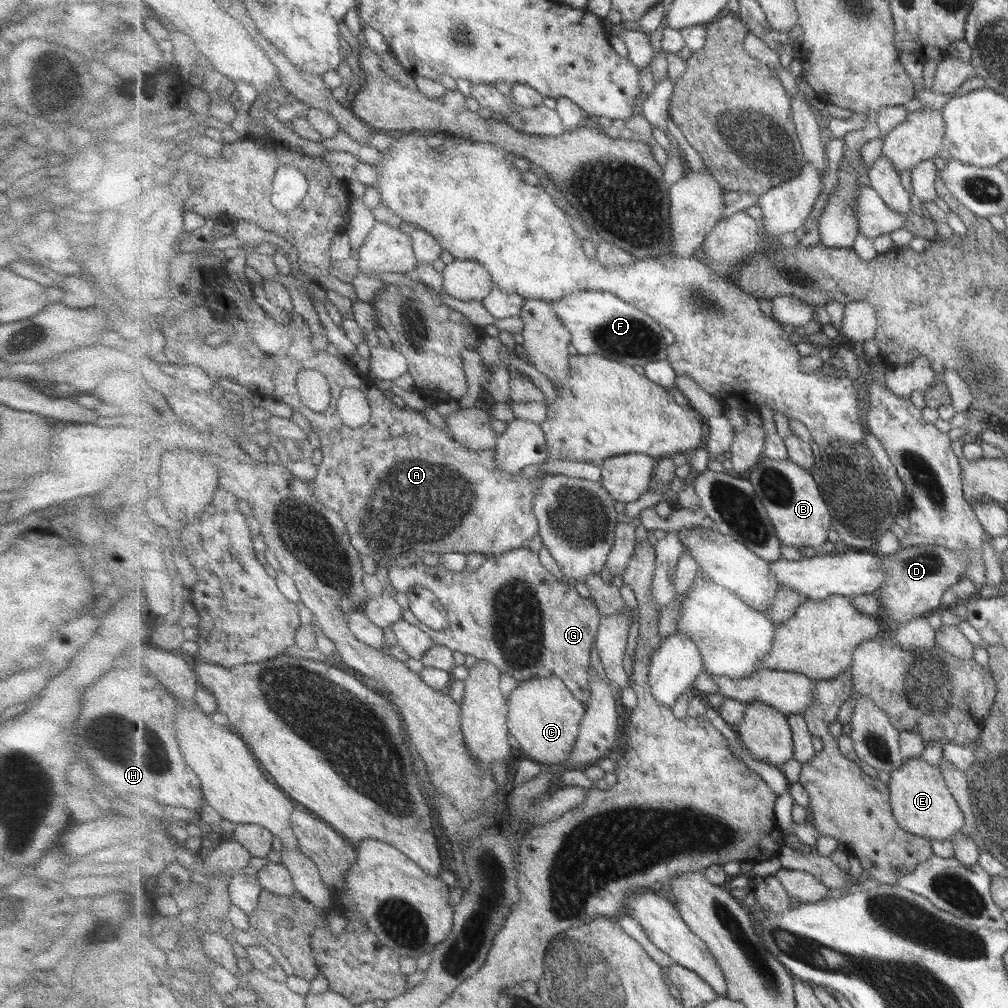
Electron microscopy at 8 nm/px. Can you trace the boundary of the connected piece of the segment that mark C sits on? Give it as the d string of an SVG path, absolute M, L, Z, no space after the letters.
M557 677L534 678L520 683L508 698L508 727L511 736L515 737L520 749L528 759L539 765L559 765L571 760L574 744L578 741L582 719L585 716L585 704L565 686L566 682Z

